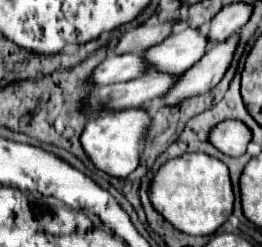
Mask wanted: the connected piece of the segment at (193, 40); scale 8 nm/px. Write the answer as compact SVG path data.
M183 26L177 28L167 40L157 44L157 48L149 50L149 58L153 60L153 68L159 72L185 72L195 62L201 60L209 46L209 38L199 28Z

